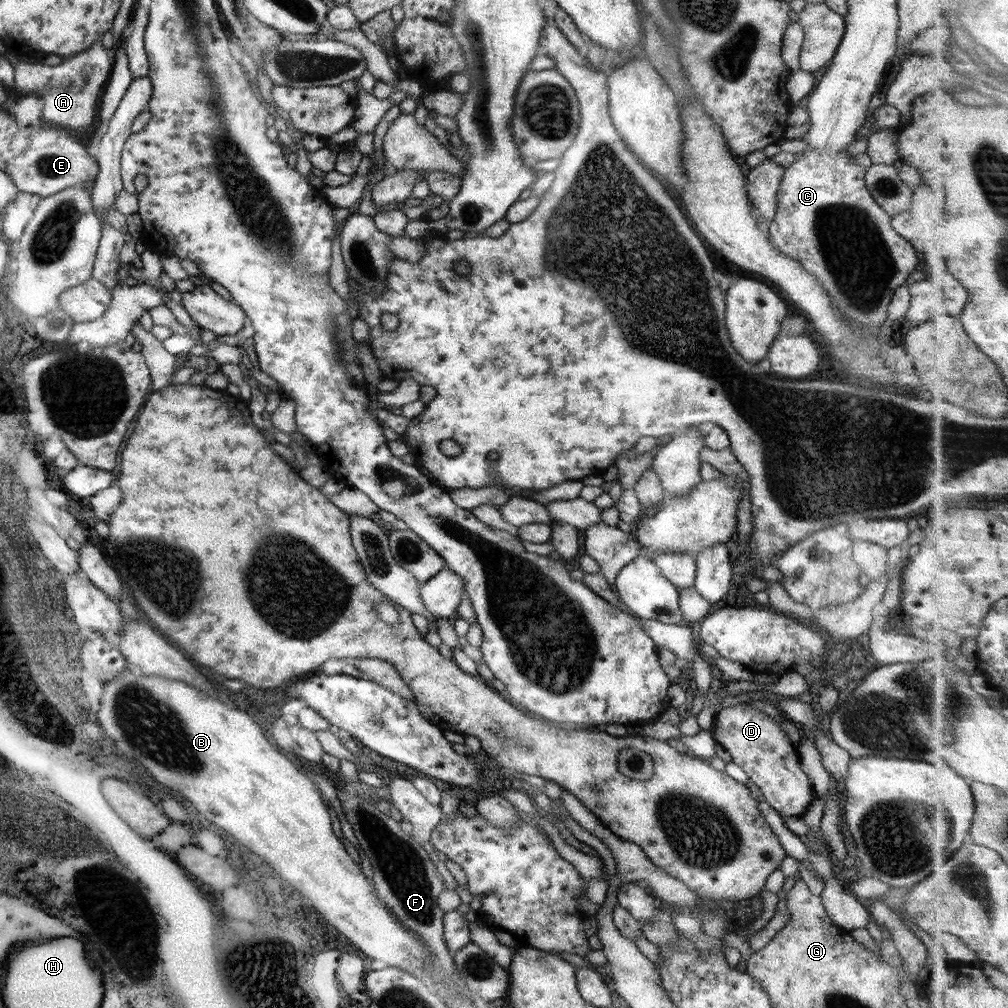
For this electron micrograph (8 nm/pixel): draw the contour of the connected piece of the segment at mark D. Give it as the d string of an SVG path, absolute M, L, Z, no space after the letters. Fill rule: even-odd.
M747 702L738 703L732 706L722 707L713 716L711 725L711 735L715 742L728 752L731 760L745 772L761 795L765 802L777 811L781 817L802 816L803 812L809 806L811 800L815 797L811 784L802 774L799 764L799 756L796 748L789 742L785 731L770 716L756 708L751 707Z

